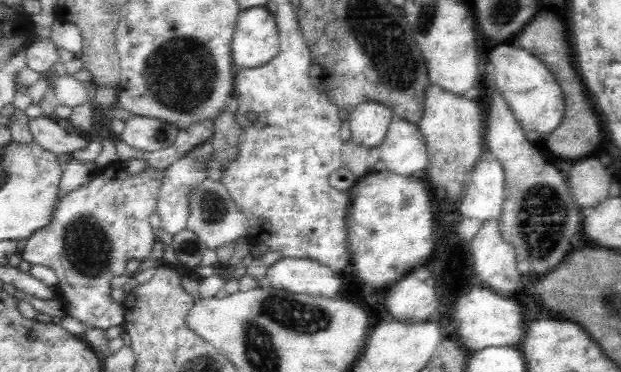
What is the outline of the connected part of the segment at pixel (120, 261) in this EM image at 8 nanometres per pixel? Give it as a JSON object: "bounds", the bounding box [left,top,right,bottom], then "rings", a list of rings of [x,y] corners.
{"bounds":[19,160,164,329],"rings":[[[117,160],[95,171],[91,179],[62,197],[54,207],[51,221],[45,227],[37,229],[28,239],[25,248],[19,252],[22,259],[30,265],[51,267],[57,276],[57,298],[66,314],[85,323],[89,328],[109,329],[113,325],[123,326],[124,306],[111,298],[111,280],[126,274],[129,260],[143,261],[150,257],[154,248],[157,198],[163,183],[164,169],[155,169],[150,165],[135,174],[125,170],[123,162]]]}

